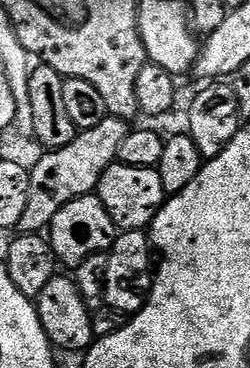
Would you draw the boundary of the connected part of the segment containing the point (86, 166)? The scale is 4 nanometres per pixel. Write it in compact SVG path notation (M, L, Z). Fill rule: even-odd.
M108 116L94 127L79 130L76 137L66 143L66 147L47 150L43 154L45 157L36 166L31 166L30 203L26 203L19 232L43 234L52 224L54 215L58 215L66 203L95 194L104 172L117 164L118 147L122 147L122 139L126 139L129 128L129 122Z

